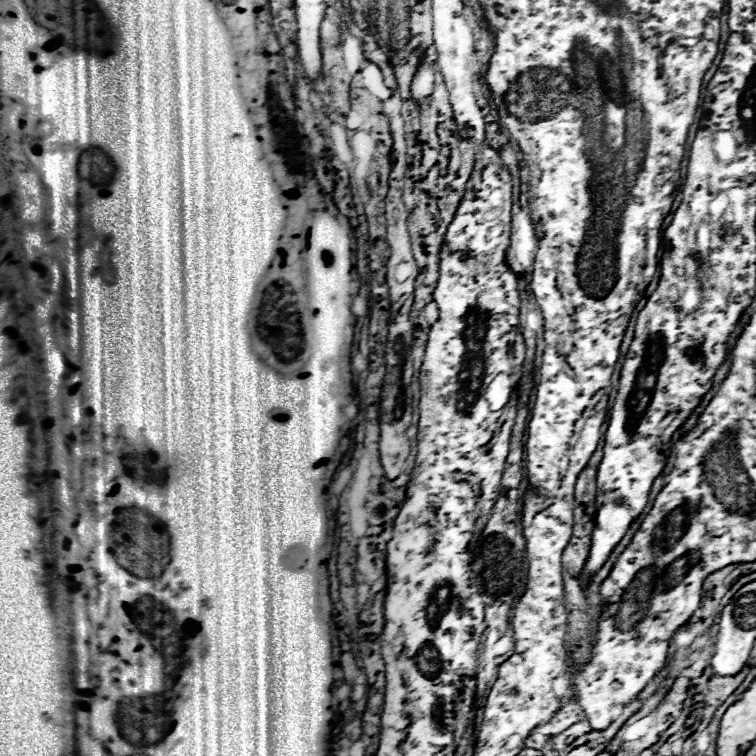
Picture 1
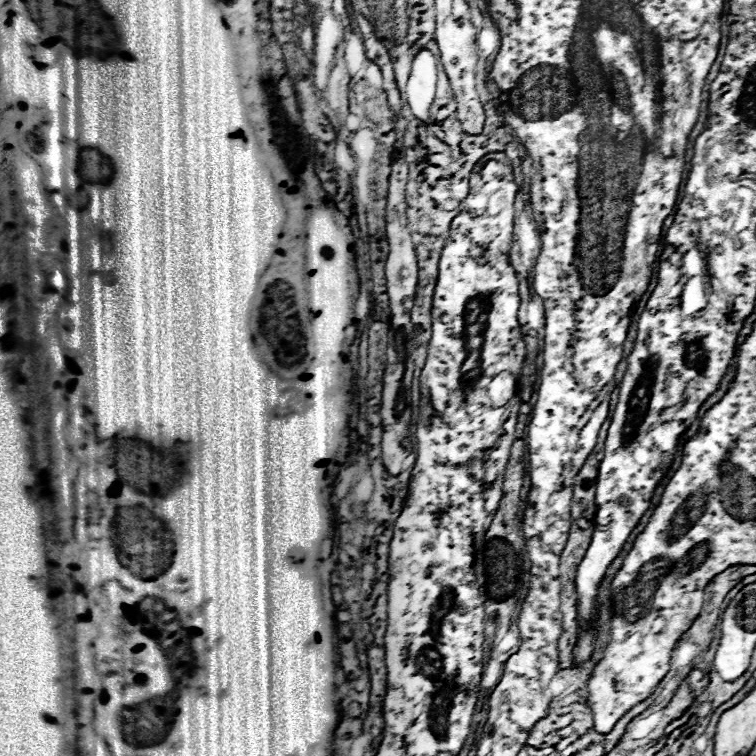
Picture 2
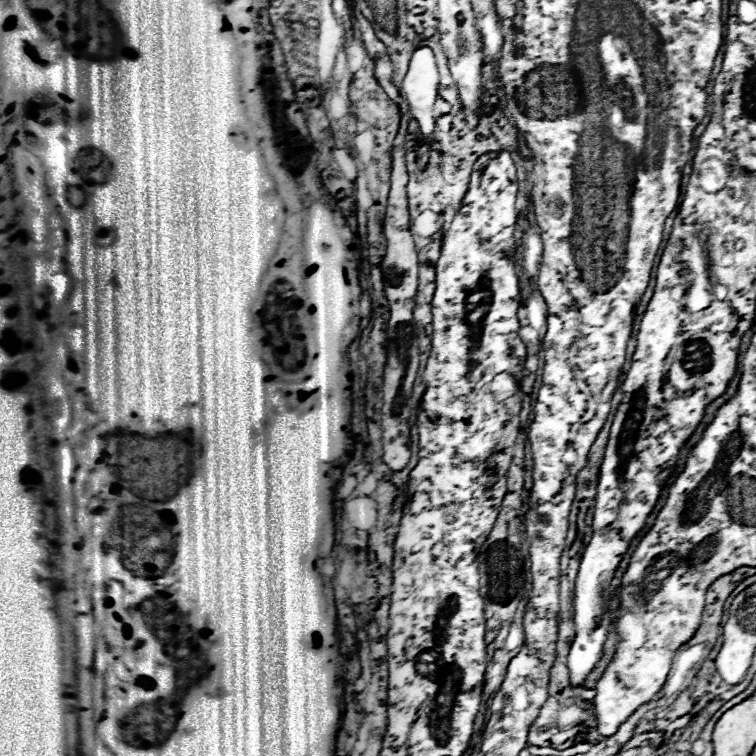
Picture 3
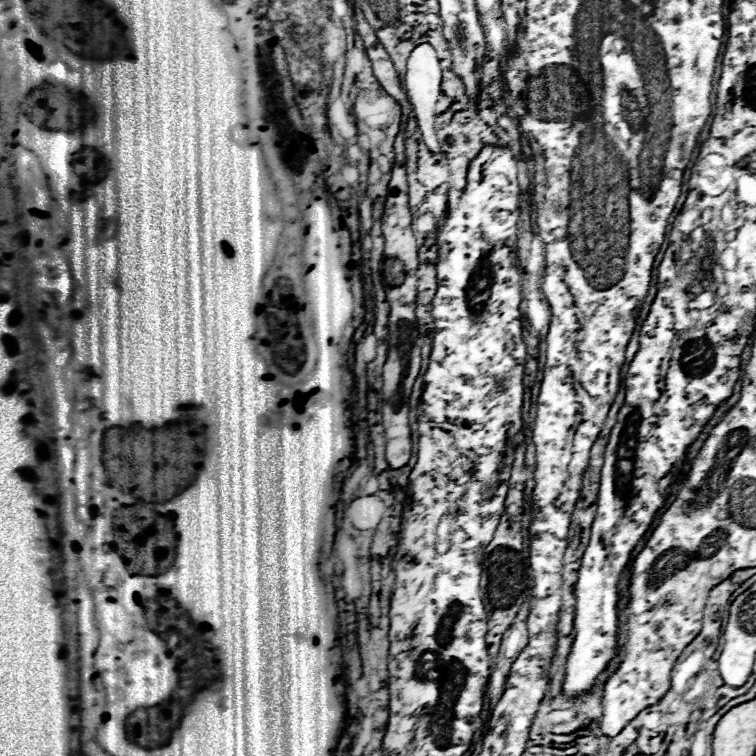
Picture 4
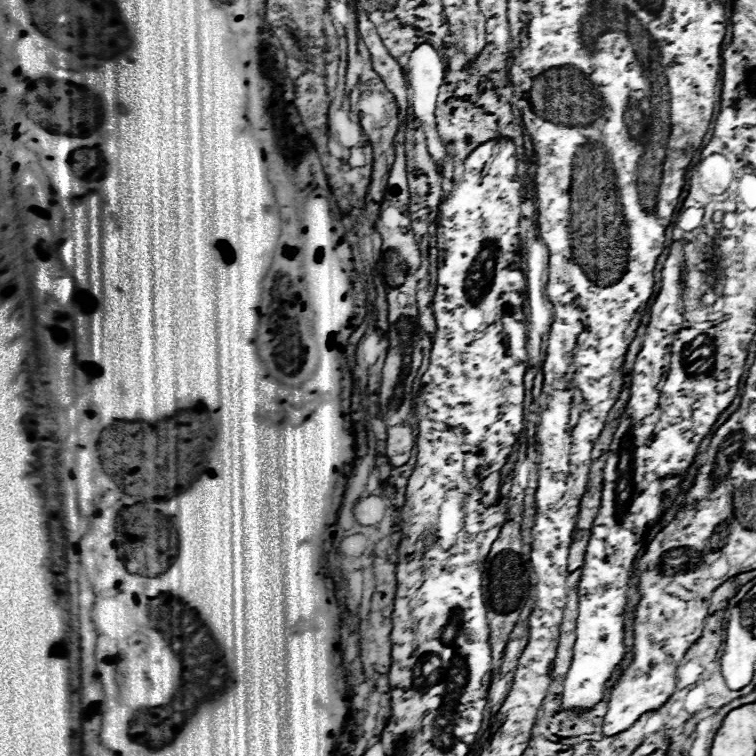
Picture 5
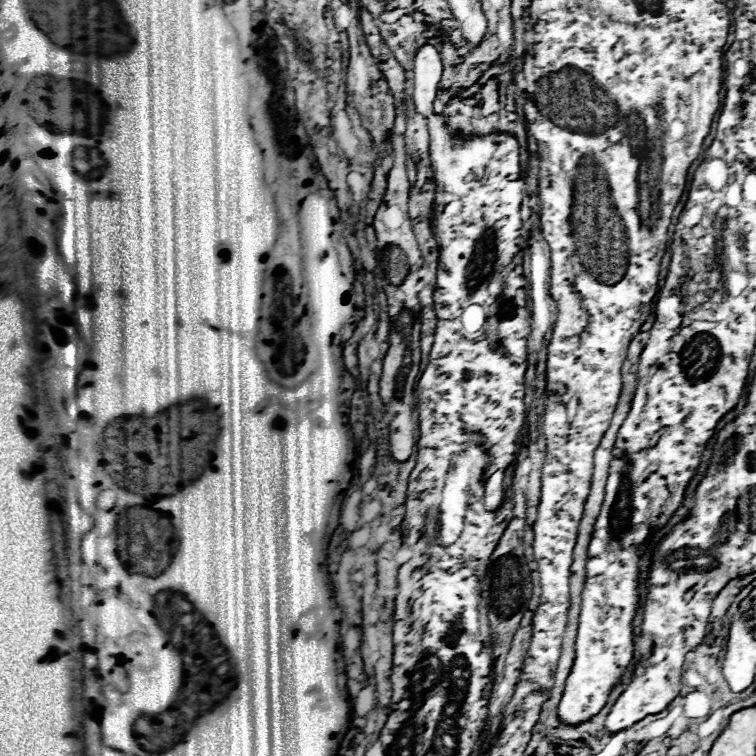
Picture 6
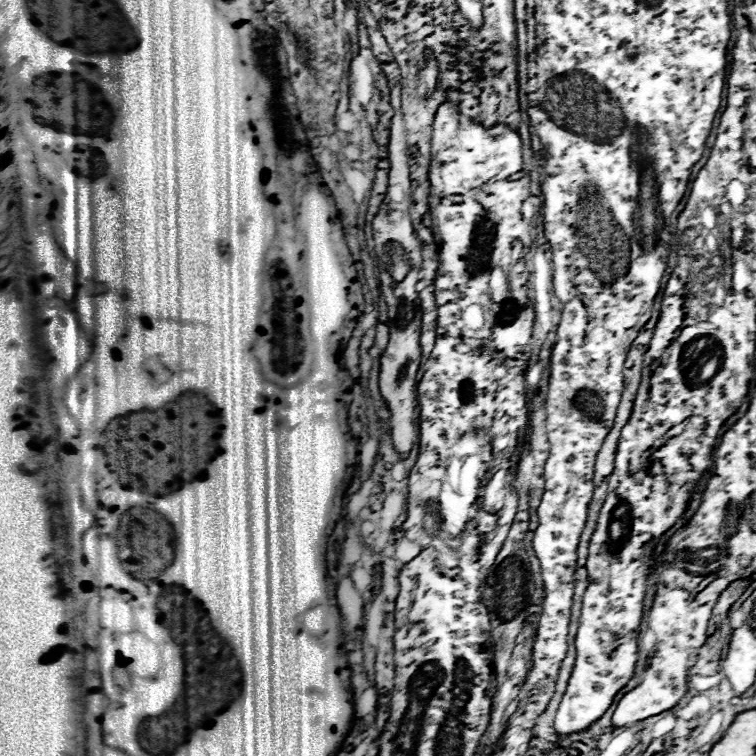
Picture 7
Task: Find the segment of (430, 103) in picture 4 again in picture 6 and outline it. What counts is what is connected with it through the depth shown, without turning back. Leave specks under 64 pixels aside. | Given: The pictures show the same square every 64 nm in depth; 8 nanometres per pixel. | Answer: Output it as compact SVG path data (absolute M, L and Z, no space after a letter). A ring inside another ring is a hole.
M422 46L414 58L414 104L424 116L434 116L432 102L442 76L442 60L434 46Z

